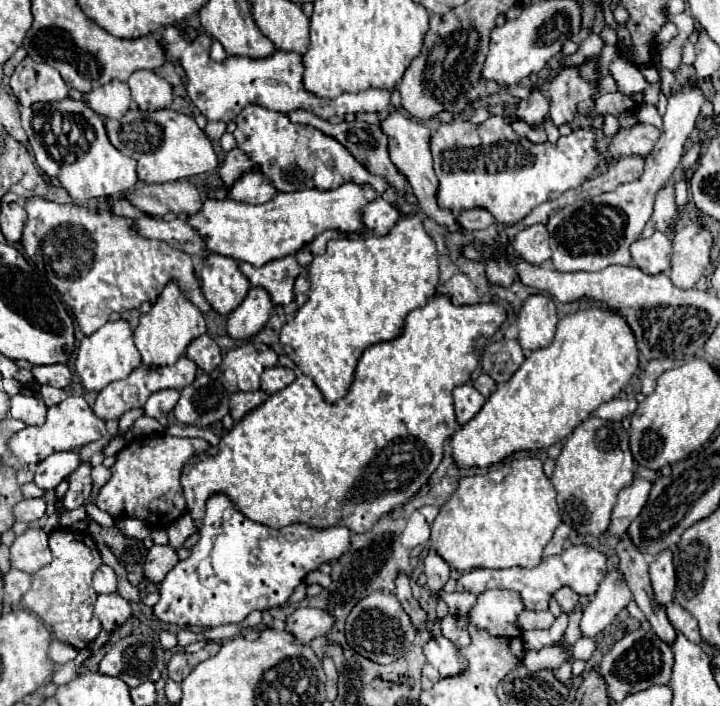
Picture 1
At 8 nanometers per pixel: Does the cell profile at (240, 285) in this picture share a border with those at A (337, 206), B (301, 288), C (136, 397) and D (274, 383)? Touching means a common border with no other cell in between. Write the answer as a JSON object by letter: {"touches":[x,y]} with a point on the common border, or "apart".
{"A":{"touches":[224,255]},"B":"apart","C":"apart","D":"apart"}

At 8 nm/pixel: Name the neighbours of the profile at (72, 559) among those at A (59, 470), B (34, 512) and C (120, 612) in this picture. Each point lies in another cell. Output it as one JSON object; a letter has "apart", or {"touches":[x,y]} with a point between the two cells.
{"A":"apart","B":"apart","C":{"touches":[94,613]}}

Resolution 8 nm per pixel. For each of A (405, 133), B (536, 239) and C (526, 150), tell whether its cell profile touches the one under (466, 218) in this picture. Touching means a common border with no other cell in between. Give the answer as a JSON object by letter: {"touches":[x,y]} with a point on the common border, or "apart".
{"A":{"touches":[459,221]},"B":"apart","C":{"touches":[481,206]}}

